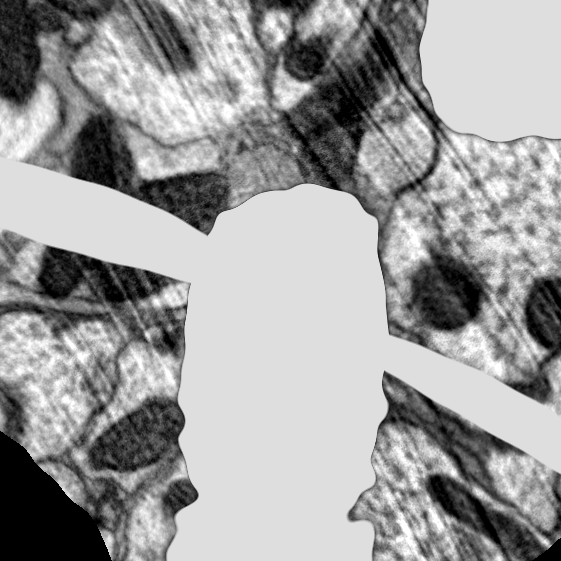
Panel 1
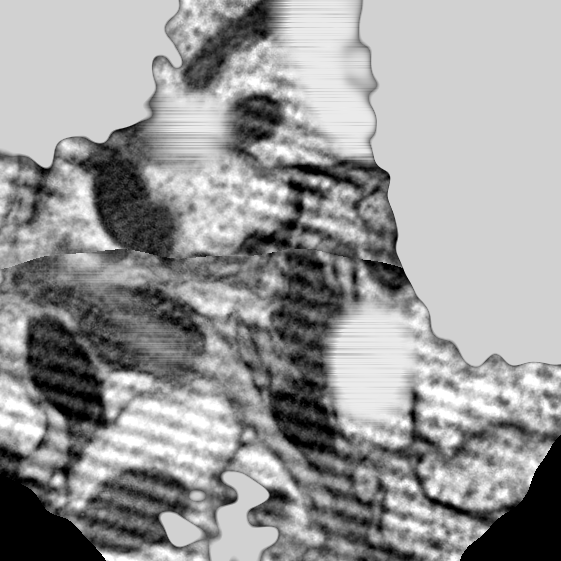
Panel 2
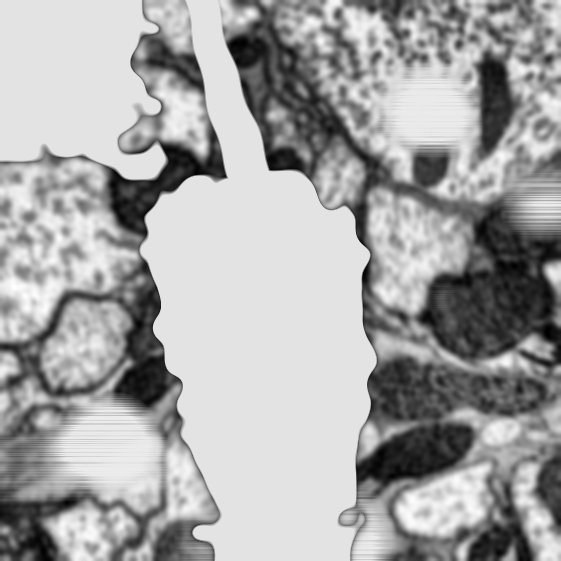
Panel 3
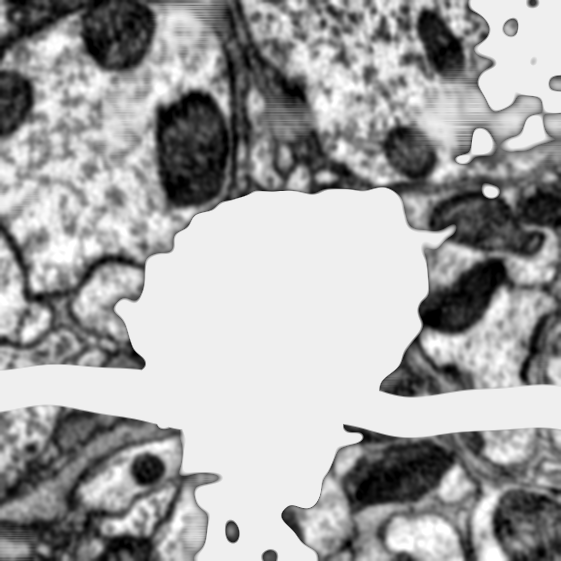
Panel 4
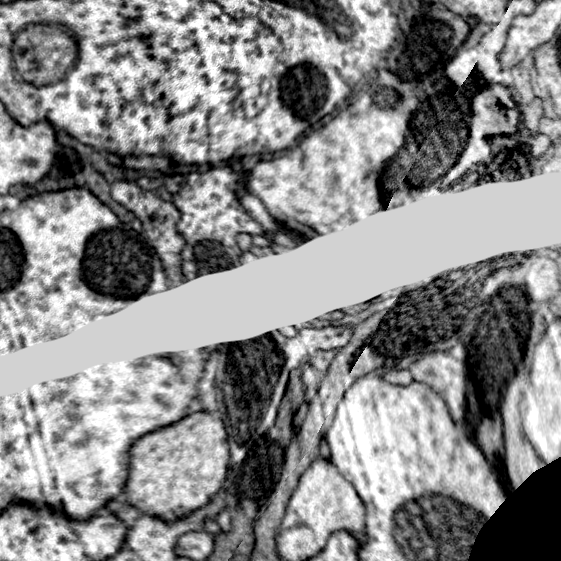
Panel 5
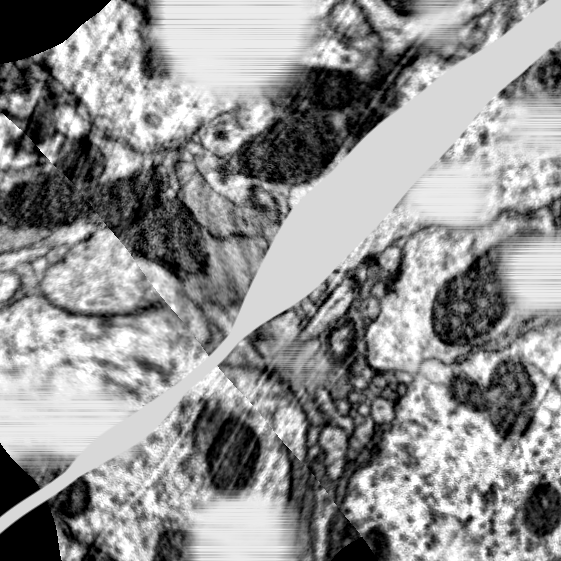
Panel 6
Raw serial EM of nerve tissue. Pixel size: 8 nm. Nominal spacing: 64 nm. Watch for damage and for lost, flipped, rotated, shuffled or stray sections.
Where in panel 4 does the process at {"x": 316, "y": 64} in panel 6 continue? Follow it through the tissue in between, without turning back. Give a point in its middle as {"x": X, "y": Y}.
{"x": 455, "y": 486}

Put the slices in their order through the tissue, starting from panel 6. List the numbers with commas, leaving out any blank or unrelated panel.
6, 1, 4, 2, 5, 3

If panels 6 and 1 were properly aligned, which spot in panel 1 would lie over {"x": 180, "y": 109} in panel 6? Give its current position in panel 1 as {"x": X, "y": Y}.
{"x": 199, "y": 100}

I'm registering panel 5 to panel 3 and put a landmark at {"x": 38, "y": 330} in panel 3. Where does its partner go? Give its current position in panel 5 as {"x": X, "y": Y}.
{"x": 114, "y": 487}

